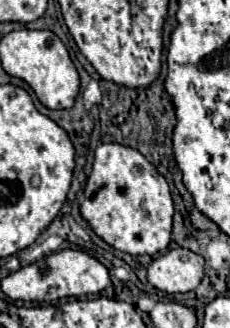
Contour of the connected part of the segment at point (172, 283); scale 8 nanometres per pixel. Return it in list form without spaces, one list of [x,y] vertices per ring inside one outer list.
[[[173,248],[149,264],[147,278],[157,290],[169,294],[189,292],[203,280],[203,264],[203,256],[187,248]]]

